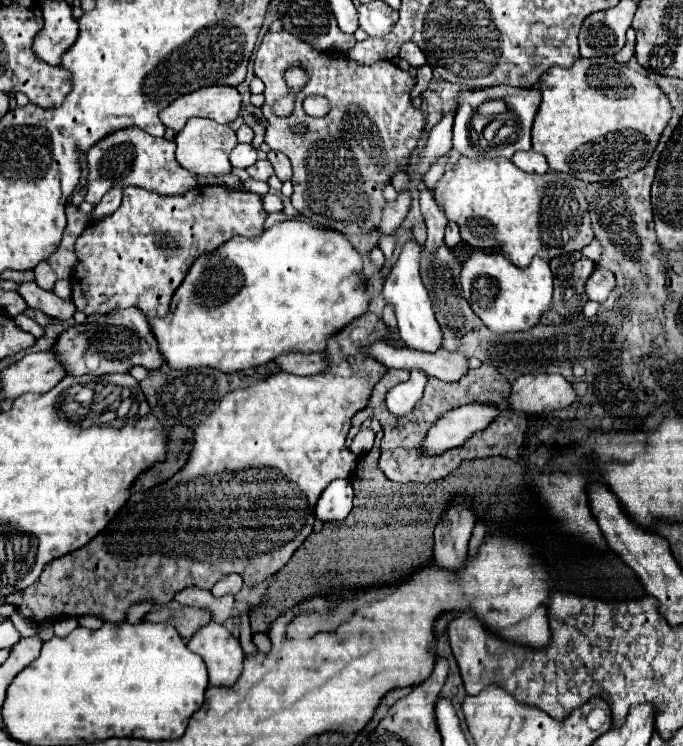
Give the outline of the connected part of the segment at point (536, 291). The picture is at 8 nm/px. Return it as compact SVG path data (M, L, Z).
M473 252L463 264L461 286L465 300L471 304L473 312L479 314L485 326L495 334L505 334L529 330L539 324L539 318L551 306L553 276L549 262L543 262L543 258L535 258L529 268L517 268L503 254Z

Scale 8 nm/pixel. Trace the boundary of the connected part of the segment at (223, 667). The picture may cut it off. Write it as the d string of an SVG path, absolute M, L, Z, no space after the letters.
M207 622L191 636L187 648L207 664L211 686L233 686L237 682L245 654L239 640L233 638L225 626Z

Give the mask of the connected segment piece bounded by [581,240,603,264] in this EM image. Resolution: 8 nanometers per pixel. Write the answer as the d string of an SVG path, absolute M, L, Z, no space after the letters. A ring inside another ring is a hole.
M593 240L593 244L589 244L587 248L583 248L581 252L583 252L583 256L587 256L591 262L599 264L599 258L601 258L601 254L603 254L603 248L601 248L601 242L599 242L599 240Z

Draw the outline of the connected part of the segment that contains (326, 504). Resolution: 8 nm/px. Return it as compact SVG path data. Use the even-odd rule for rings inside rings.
M335 480L323 490L315 506L315 516L321 522L341 522L349 516L353 508L351 502L353 502L353 488L349 480Z

